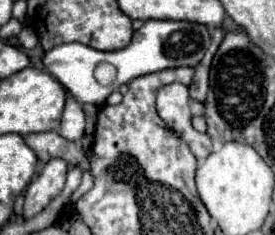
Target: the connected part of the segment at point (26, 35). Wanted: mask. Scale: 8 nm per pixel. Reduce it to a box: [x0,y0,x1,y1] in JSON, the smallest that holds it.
[19,27,39,49]

